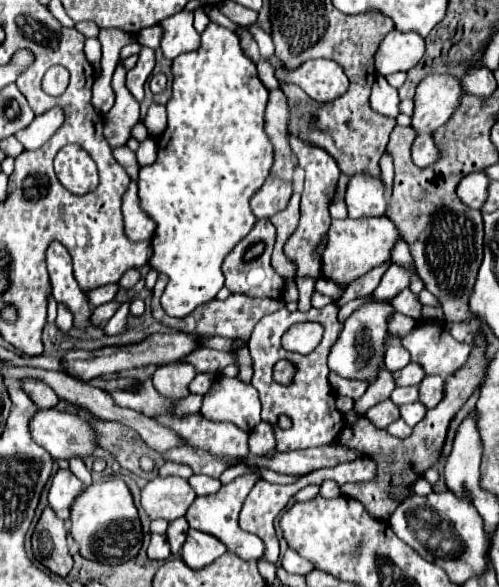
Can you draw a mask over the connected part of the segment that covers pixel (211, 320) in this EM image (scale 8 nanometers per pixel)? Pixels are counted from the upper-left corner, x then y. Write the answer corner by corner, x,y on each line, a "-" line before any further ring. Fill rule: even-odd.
158,274
158,282
154,286
154,292
152,292
152,316
178,330
178,332
186,332
186,334
200,334
200,336
224,336
224,338
232,338
232,340
244,340
248,342
250,338
250,330
258,324
258,320
266,314
272,314
274,310
280,310
285,305
283,299
273,299
273,298
252,298
243,294
230,294
224,302
220,300
212,300
204,306
200,306
196,310
196,318
170,318
162,306
160,306
160,294
166,286
166,276
164,274

